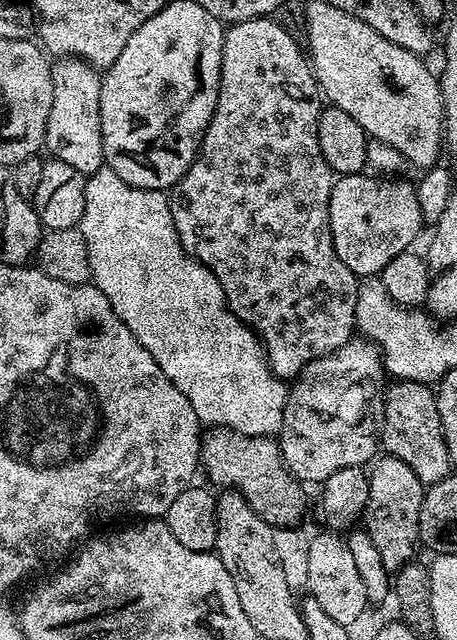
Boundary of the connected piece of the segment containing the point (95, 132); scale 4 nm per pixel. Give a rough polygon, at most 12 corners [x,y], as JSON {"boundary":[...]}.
{"boundary":[[53,61],[45,151],[84,174],[104,164],[99,69]]}

